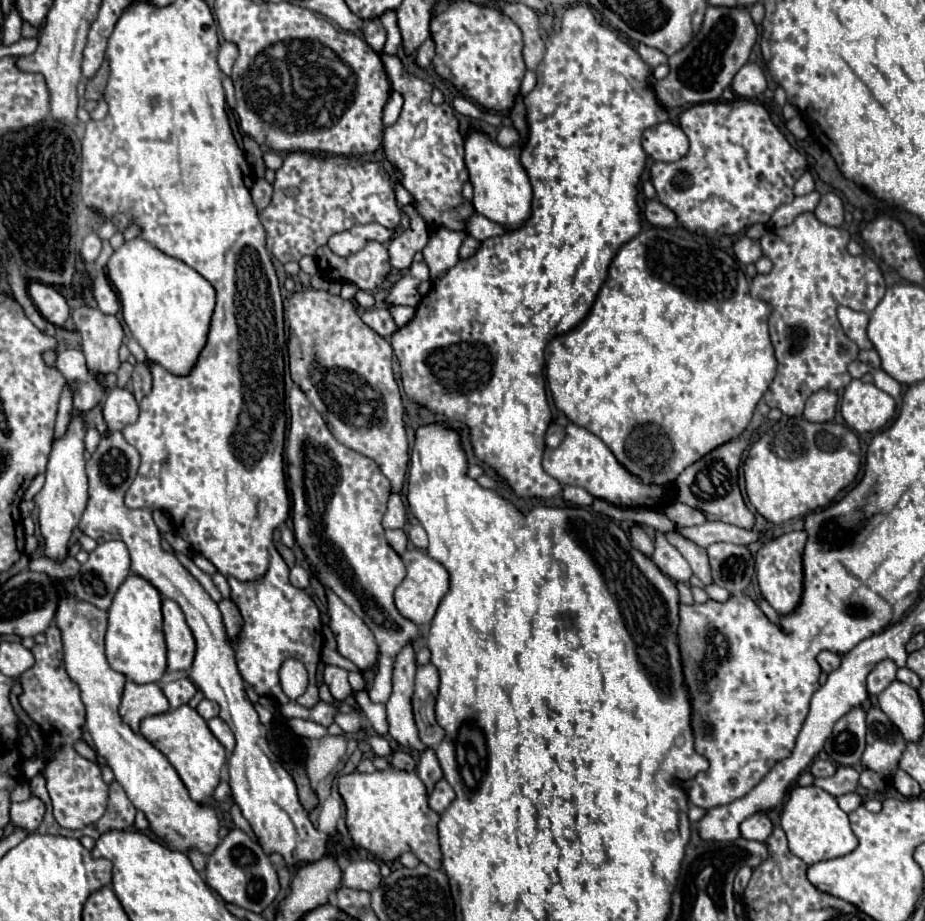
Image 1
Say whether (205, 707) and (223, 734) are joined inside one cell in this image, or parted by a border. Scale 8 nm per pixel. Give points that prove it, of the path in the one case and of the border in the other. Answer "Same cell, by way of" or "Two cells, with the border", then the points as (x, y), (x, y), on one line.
Two cells, with the border (207, 721), (211, 720), (211, 718), (219, 717)

